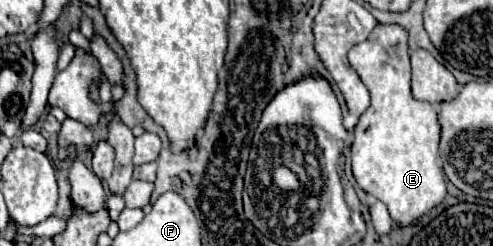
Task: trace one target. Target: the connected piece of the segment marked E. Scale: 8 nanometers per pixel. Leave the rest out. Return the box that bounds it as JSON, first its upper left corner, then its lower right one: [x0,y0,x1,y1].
[349,24,447,226]

